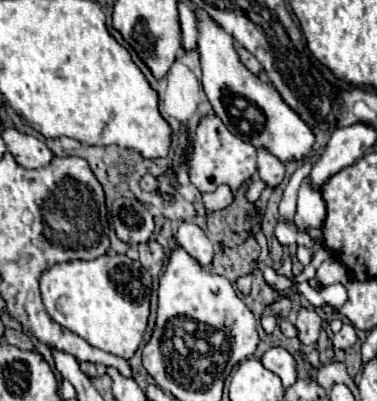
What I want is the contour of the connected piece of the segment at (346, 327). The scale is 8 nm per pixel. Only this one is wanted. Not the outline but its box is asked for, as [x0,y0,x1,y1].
[333,323,357,350]

